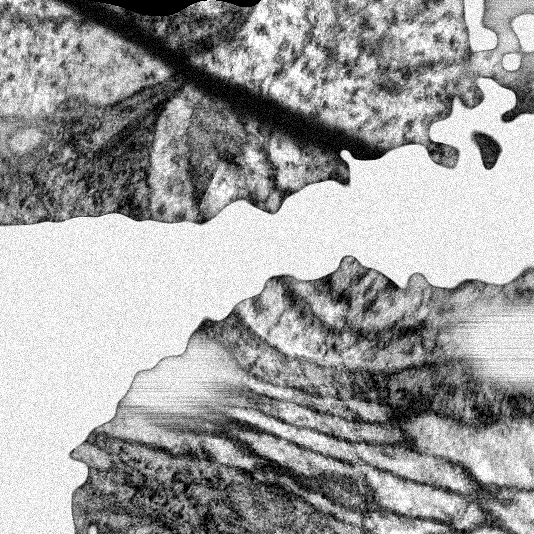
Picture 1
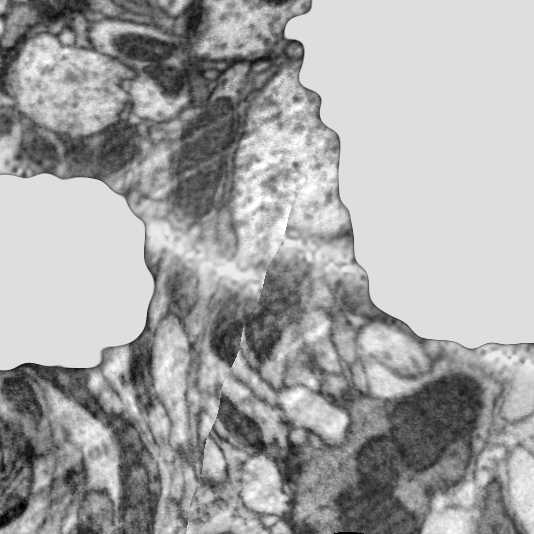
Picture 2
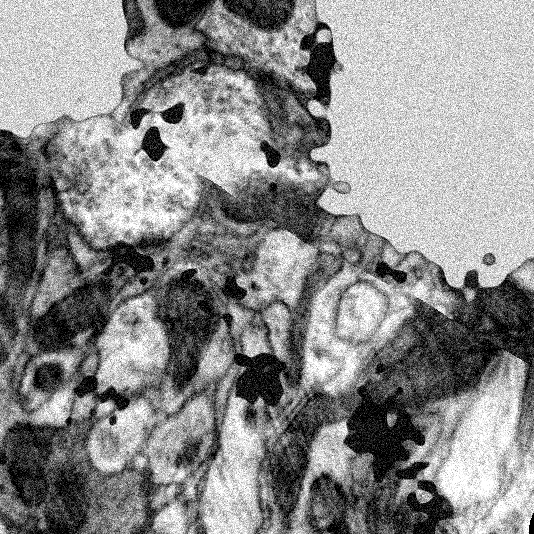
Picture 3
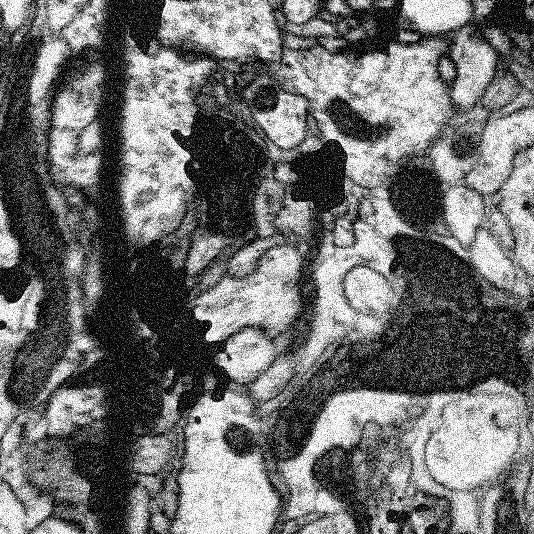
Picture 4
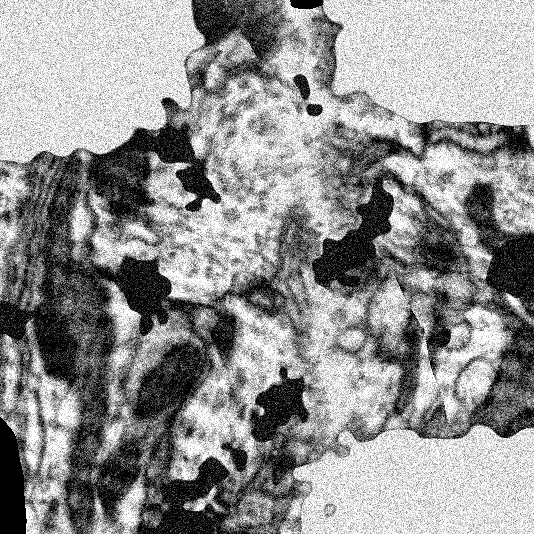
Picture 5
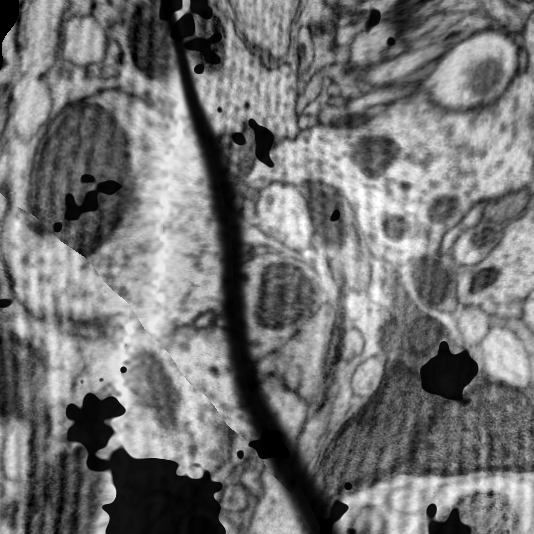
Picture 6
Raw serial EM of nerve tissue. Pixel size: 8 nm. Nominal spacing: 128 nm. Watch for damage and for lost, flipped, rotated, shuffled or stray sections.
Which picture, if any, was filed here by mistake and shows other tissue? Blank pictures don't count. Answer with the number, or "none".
1

